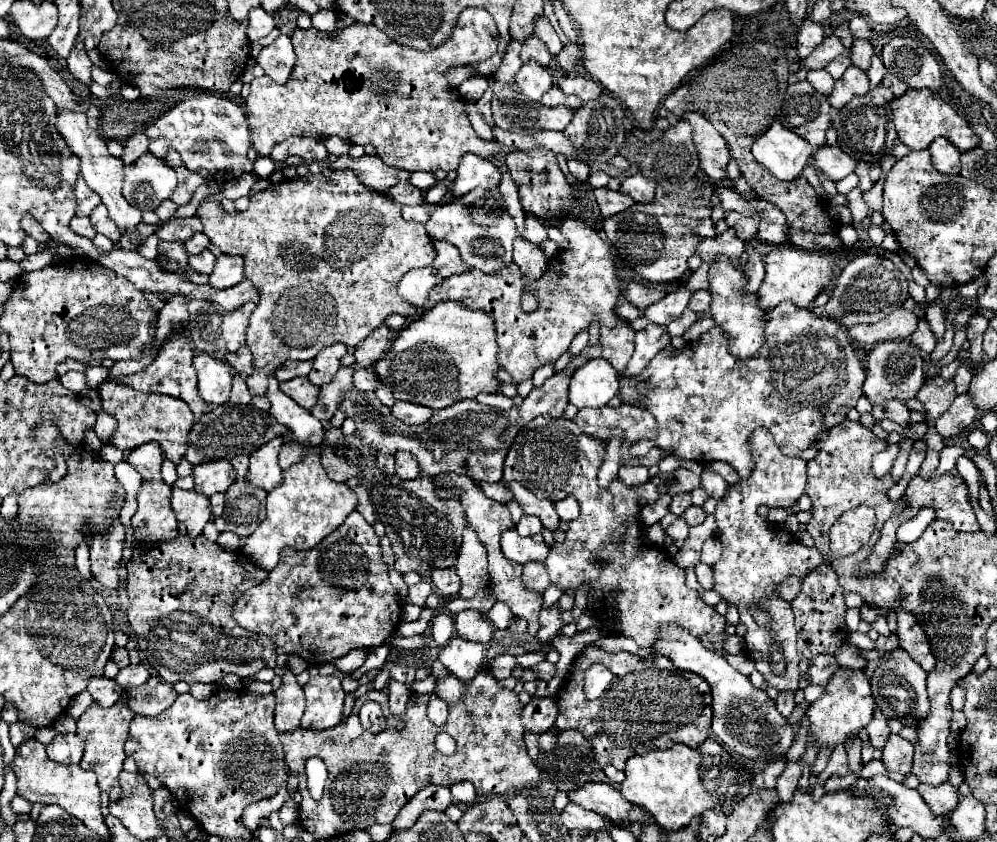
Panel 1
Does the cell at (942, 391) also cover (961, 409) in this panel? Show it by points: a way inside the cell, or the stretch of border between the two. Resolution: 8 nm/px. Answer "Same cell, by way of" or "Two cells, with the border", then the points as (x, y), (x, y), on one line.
Two cells, with the border (935, 421), (943, 413), (945, 413), (945, 411), (950, 410), (953, 401), (958, 396)

